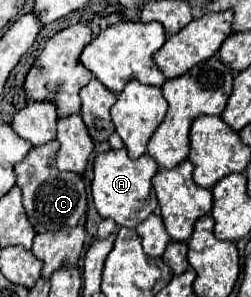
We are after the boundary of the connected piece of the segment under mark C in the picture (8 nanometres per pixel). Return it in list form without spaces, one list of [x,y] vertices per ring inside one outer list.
[[[56,140],[36,146],[28,156],[16,164],[16,186],[22,190],[22,204],[34,230],[56,232],[66,226],[78,226],[86,216],[86,188],[82,176],[60,174],[56,168]]]

